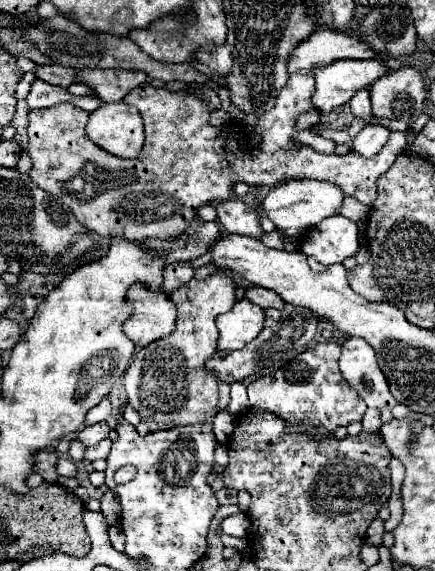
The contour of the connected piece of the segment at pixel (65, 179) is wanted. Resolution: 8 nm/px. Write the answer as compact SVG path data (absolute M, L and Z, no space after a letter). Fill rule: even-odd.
M295 72L289 76L287 86L277 96L277 106L261 116L261 122L257 124L259 140L253 140L245 136L245 132L237 124L229 126L211 126L209 124L209 110L205 104L189 94L189 92L169 92L165 88L155 90L149 84L143 84L139 88L131 90L124 98L126 104L135 106L141 116L145 127L145 148L141 150L139 158L125 160L115 158L113 154L101 150L95 146L89 136L85 134L85 126L89 120L89 112L73 106L73 104L57 104L51 108L31 110L29 112L29 144L23 152L31 156L33 168L29 170L31 180L39 184L51 198L63 202L75 216L75 220L83 226L87 226L91 232L97 232L101 236L111 238L123 238L123 240L145 240L145 238L171 238L179 236L187 224L195 218L197 208L203 204L223 202L233 196L233 186L237 182L245 182L249 186L271 186L279 184L283 180L299 180L299 178L311 178L311 180L325 180L341 188L341 192L349 198L357 198L365 206L371 206L377 198L377 178L385 174L393 160L406 150L405 133L391 131L388 142L384 148L375 154L373 158L363 158L357 152L349 152L347 156L325 156L315 152L311 146L299 144L293 140L297 128L295 128L295 112L307 114L317 112L311 96L315 94L315 80L311 72Z

